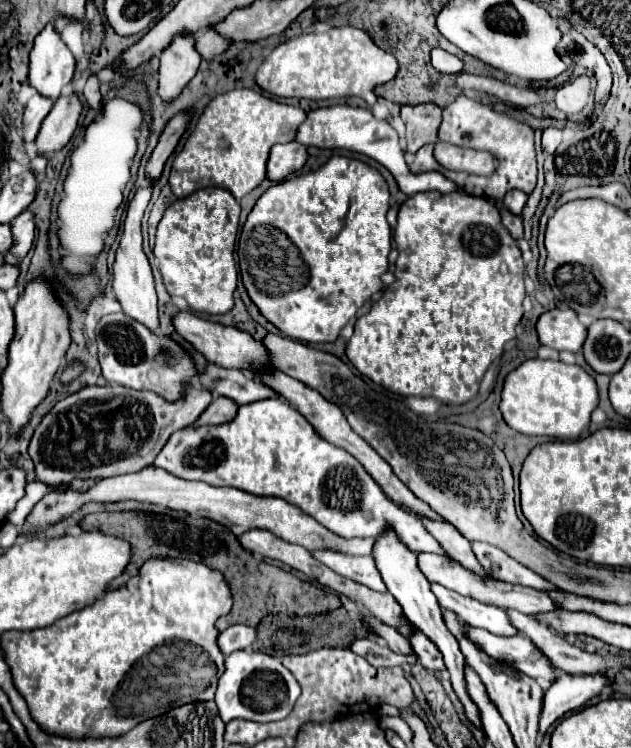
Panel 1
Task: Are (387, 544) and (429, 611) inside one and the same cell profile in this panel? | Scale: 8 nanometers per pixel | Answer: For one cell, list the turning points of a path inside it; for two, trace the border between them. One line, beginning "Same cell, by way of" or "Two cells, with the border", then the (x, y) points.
Same cell, by way of (406, 579)

